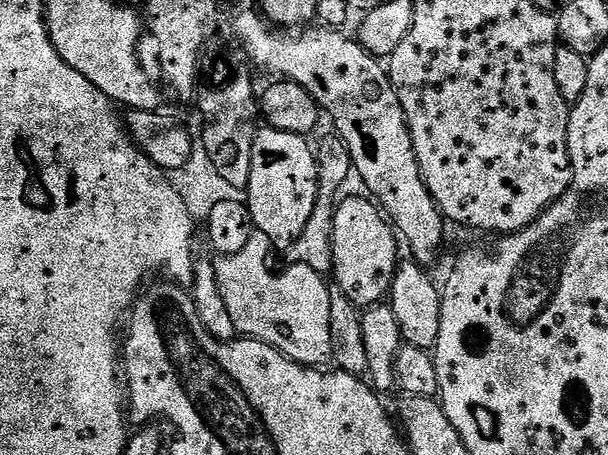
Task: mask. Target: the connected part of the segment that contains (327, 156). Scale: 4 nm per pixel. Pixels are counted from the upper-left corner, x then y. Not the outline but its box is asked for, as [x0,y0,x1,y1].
[286,134,354,274]

